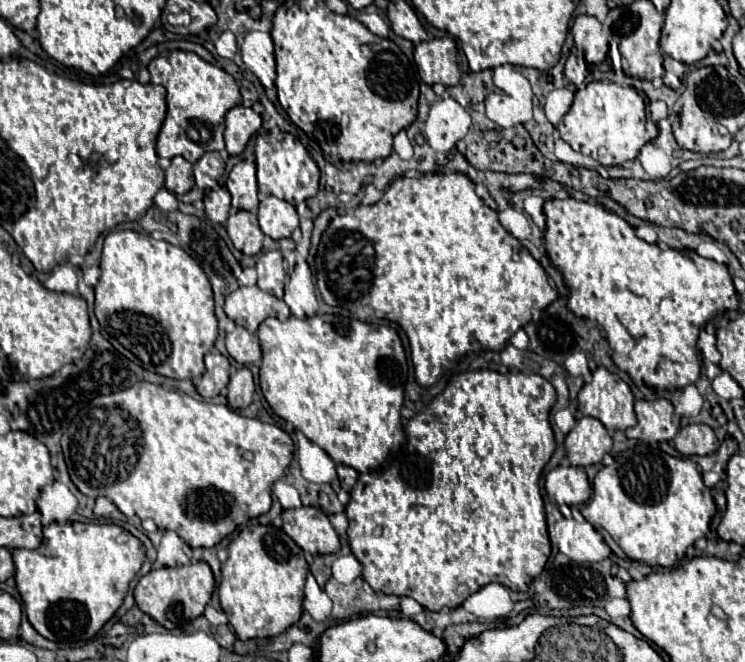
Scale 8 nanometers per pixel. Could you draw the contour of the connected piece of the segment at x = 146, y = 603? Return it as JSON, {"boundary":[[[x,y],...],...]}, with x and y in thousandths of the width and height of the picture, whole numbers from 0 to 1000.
{"boundary":[[[267,846],[251,855],[238,855],[238,858],[213,858],[203,861],[200,867],[189,870],[179,897],[181,909],[192,924],[197,924],[205,937],[211,937],[216,946],[224,949],[243,949],[251,940],[262,937],[264,931],[272,927],[278,909],[283,906],[289,888],[289,873],[278,849]]]}

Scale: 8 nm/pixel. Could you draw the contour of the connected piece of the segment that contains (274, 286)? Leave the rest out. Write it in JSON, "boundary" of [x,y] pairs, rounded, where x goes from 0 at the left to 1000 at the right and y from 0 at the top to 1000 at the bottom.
{"boundary":[[[374,378],[353,381],[345,390],[345,414],[348,426],[345,432],[356,441],[369,444],[372,450],[380,450],[380,429],[383,429],[383,405],[380,405],[380,387]]]}

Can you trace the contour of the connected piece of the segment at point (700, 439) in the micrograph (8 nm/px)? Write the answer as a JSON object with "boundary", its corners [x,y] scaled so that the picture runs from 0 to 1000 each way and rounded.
{"boundary":[[[922,640],[906,659],[906,680],[917,689],[957,686],[966,674],[960,653],[949,640]]]}

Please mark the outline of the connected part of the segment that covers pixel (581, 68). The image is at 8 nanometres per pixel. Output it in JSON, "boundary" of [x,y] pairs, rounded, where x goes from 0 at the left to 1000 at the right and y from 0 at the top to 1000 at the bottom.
{"boundary":[[[766,82],[766,85],[761,88],[761,94],[758,94],[758,106],[756,106],[756,112],[758,112],[758,118],[761,118],[766,127],[777,130],[777,127],[785,121],[788,100],[785,100],[783,94],[777,94],[777,91]]]}

